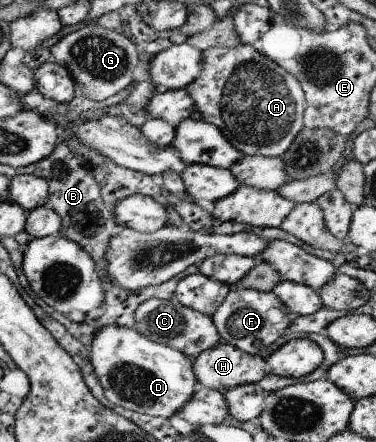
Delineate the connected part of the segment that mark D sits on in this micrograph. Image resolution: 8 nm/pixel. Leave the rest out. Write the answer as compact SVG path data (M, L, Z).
M109 324L96 329L89 347L93 366L105 397L114 405L138 414L170 419L183 407L199 385L192 361L183 352L146 338L135 329Z

